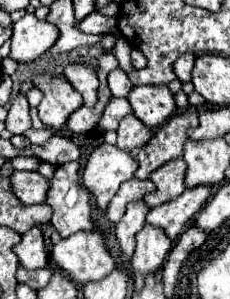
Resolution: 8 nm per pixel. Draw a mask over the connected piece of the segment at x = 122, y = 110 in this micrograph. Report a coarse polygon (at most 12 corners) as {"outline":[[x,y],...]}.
{"outline":[[111,98],[101,120],[101,130],[117,130],[133,114],[127,98]]}

